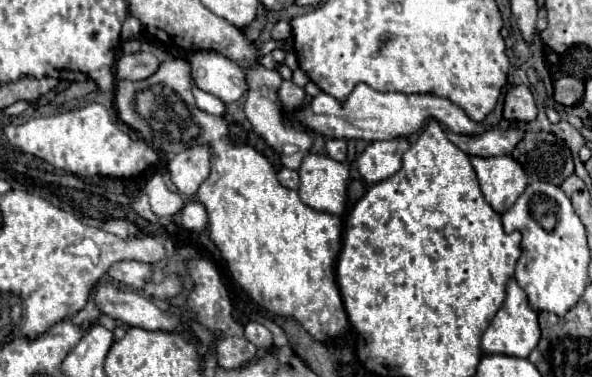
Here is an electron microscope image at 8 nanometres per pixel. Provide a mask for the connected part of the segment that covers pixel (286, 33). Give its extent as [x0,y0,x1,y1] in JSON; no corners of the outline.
[271,21,292,40]

